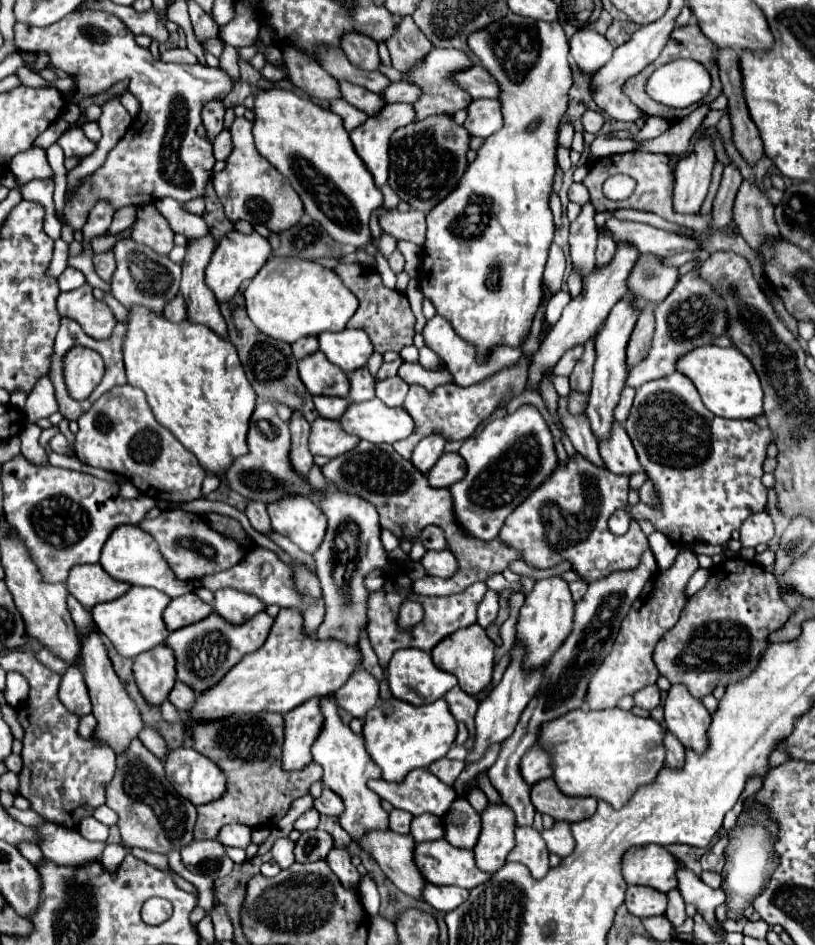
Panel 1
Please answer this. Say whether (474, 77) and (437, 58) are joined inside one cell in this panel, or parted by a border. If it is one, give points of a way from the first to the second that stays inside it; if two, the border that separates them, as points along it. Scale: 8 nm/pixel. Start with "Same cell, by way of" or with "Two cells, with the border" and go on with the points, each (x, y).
Two cells, with the border (473, 66), (469, 66), (469, 69), (455, 70), (449, 76), (449, 80), (452, 80), (453, 84), (457, 85), (457, 88), (469, 93), (473, 100)

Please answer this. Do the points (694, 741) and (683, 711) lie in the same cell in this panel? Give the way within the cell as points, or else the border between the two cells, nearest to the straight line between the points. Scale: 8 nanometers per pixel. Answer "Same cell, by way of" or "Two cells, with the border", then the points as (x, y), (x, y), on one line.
Same cell, by way of (691, 725)

